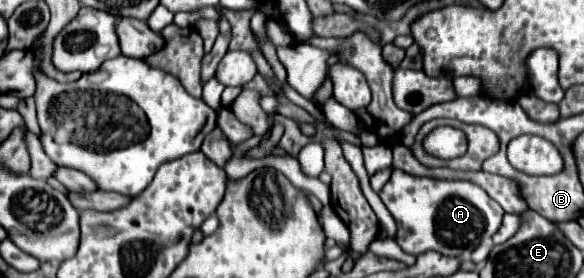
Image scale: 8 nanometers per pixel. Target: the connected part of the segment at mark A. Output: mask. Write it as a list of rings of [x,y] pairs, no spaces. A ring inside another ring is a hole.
[[[392,170],[390,180],[380,190],[380,198],[396,220],[396,242],[412,256],[428,250],[444,256],[466,256],[482,242],[484,234],[490,238],[498,232],[504,216],[500,204],[470,180],[414,178],[406,172]]]

